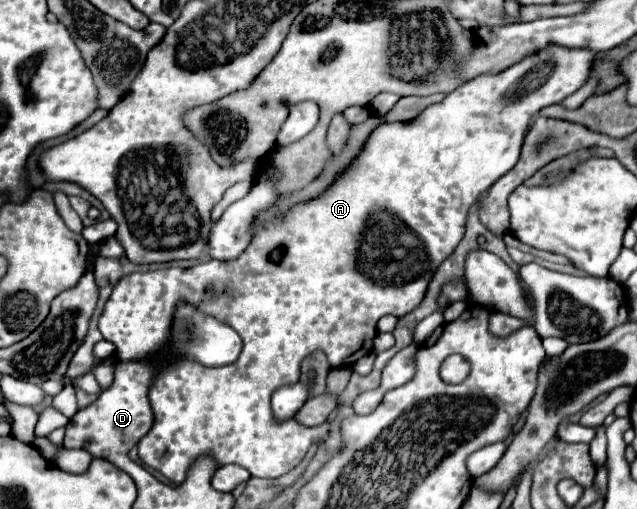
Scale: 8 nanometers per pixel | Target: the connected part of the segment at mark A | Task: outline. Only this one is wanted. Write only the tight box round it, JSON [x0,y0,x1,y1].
[98,44,596,484]

